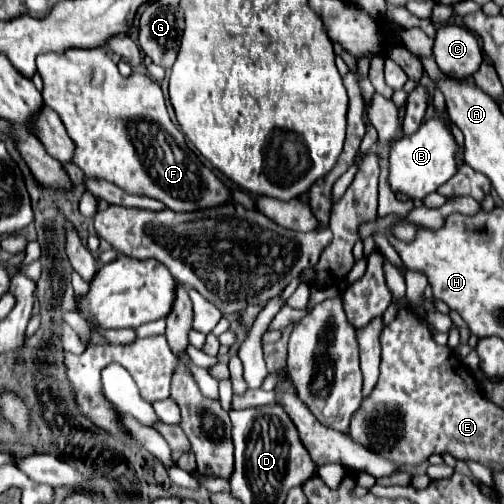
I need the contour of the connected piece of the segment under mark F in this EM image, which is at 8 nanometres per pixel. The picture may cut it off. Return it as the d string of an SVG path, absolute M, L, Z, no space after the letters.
M92 48L92 50L66 50L64 54L40 54L36 58L36 64L38 64L38 74L42 76L44 80L44 90L42 90L42 98L46 100L46 106L50 106L52 110L58 112L60 120L64 122L66 130L68 130L68 136L74 140L76 144L76 152L74 152L74 164L78 168L84 170L86 176L102 176L102 180L110 180L114 182L116 186L120 186L122 190L130 192L130 194L144 194L144 196L150 196L150 198L156 198L160 202L166 204L166 208L174 210L174 212L194 212L198 208L218 208L218 204L230 204L232 202L232 190L210 170L206 168L198 156L188 148L188 144L184 142L184 134L174 126L174 122L170 120L168 116L168 108L166 108L166 102L164 102L164 94L162 94L162 88L156 80L148 78L146 74L138 74L134 72L132 76L122 76L118 72L118 66L110 60L110 56L106 52L102 52L100 48Z

